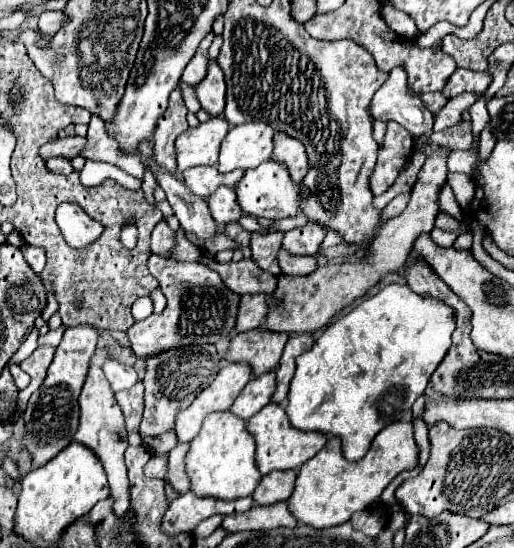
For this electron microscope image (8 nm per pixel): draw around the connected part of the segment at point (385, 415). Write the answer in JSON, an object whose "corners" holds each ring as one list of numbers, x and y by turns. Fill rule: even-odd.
{"corners":[[386,285,374,297,362,301,348,315,328,325,310,351,296,359,296,375,290,381,286,415,298,431,318,431,342,441,346,461,360,461,372,439,394,421,412,419,412,403,424,393,434,367,444,359,454,331,454,311,438,299,422,297,408,285]]}

